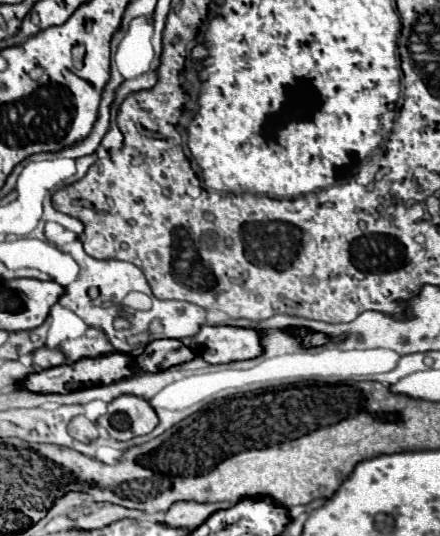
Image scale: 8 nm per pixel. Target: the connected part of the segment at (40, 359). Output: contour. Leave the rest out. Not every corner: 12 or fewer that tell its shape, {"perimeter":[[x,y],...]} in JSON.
{"perimeter":[[41,347],[33,353],[37,371],[65,363],[59,349]]}

